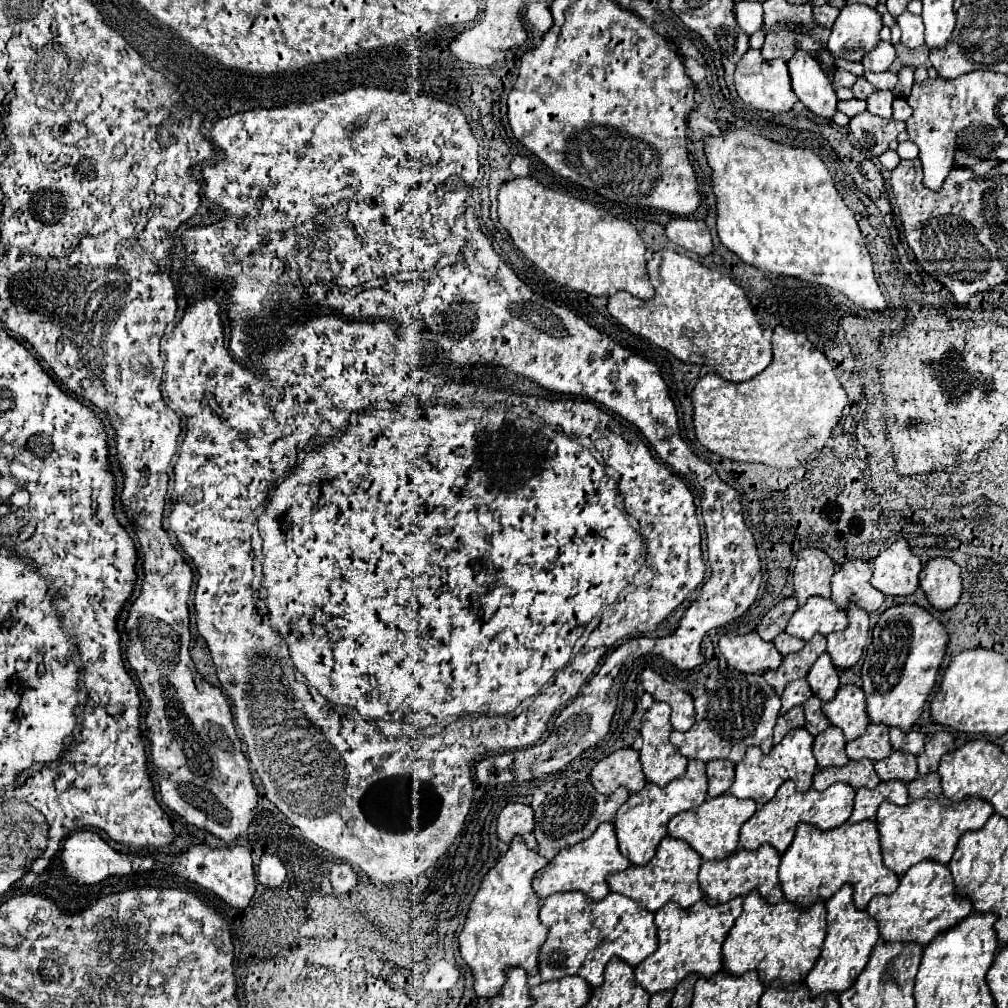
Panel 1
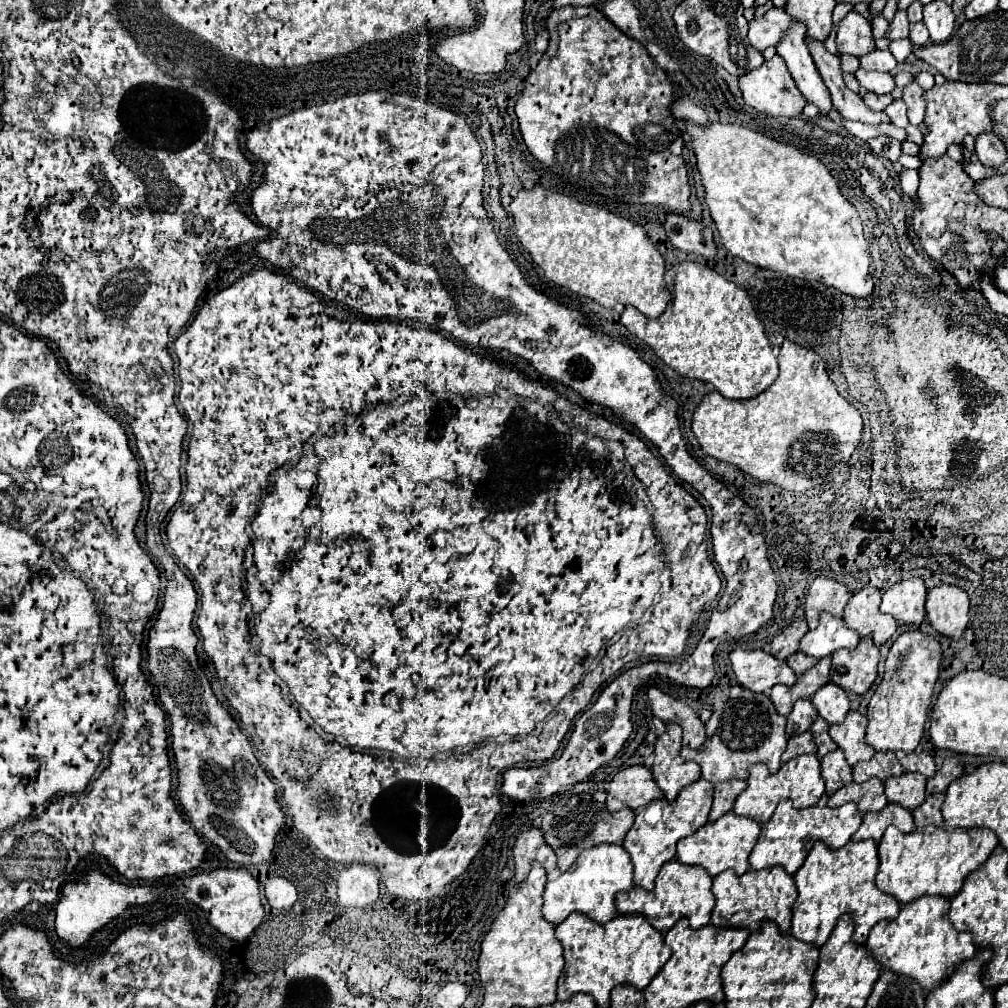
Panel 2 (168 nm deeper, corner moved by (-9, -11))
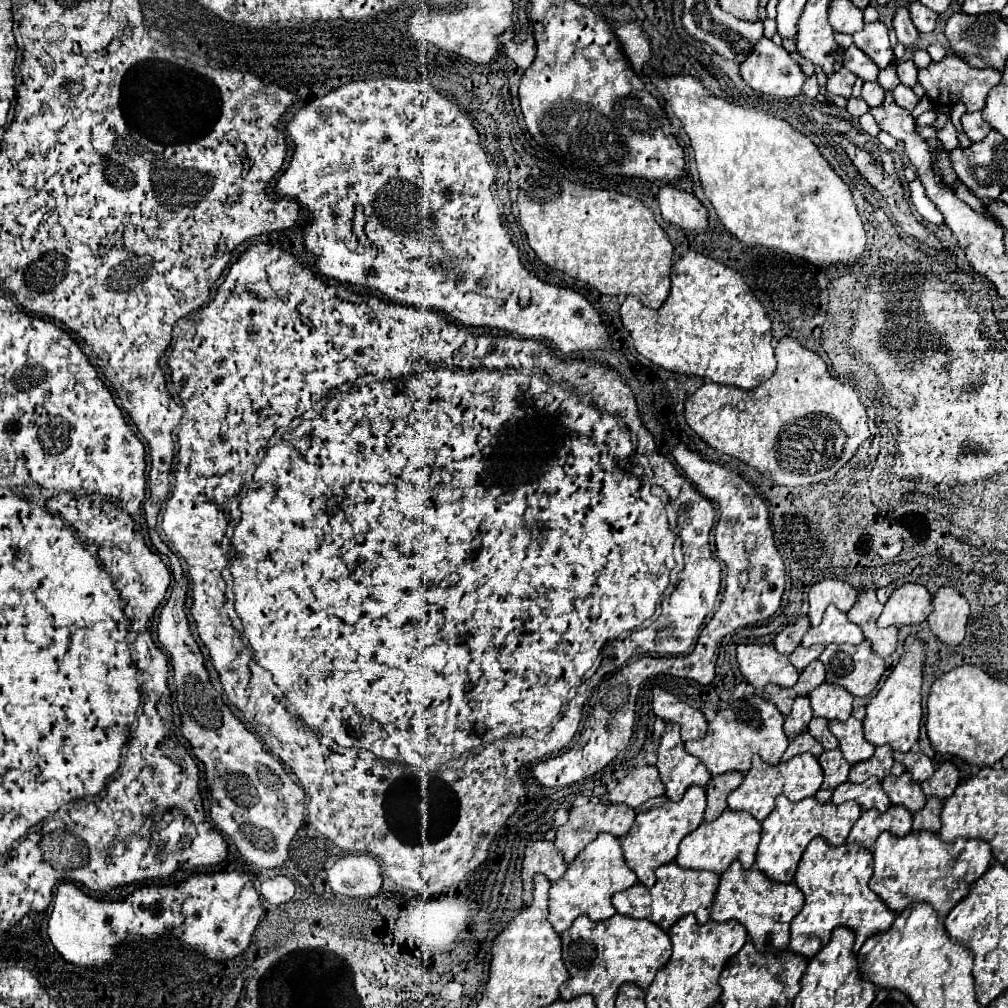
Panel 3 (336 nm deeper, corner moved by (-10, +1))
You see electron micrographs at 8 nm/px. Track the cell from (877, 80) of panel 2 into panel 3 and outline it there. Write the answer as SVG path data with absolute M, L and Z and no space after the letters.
M854 44L848 48L842 48L842 66L848 68L852 74L856 74L862 80L876 80L880 72L874 60L870 60L870 56L866 56Z

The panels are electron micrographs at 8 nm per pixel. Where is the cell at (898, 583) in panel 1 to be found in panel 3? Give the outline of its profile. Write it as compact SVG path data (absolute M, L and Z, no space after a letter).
M904 584L888 598L884 612L878 618L880 628L920 624L932 612L932 596L920 584Z

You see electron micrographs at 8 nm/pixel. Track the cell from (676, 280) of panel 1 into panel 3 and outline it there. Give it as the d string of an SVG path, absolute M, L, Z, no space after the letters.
M688 252L674 264L672 288L662 308L650 310L638 300L638 296L626 296L624 304L620 306L620 318L628 328L636 350L664 370L710 378L712 382L736 386L742 390L752 390L760 382L768 380L776 370L774 348L770 344L770 320L760 300L752 294L744 278L734 268L728 268L726 264L698 252Z

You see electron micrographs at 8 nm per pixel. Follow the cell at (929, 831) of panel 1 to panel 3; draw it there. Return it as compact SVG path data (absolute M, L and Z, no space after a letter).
M882 832L874 844L872 856L874 856L874 874L870 880L870 890L874 894L878 894L878 898L888 908L892 908L898 914L898 912L904 912L914 902L926 902L926 904L934 906L940 920L944 920L950 914L954 904L958 904L962 898L968 896L970 886L990 868L990 862L992 862L992 852L990 852L988 842L958 840L958 842L948 844L948 842L940 840L938 834L932 834L932 832L912 832L902 838L894 836L890 832Z

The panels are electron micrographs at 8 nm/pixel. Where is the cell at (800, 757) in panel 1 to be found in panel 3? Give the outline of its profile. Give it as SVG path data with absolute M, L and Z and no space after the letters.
M798 754L792 760L780 762L776 766L762 762L760 756L752 756L752 768L744 776L742 784L728 796L728 808L736 810L736 812L748 812L758 822L762 822L774 810L774 800L778 794L784 794L792 802L800 802L804 798L814 796L818 792L820 784L822 784L822 768L814 756Z

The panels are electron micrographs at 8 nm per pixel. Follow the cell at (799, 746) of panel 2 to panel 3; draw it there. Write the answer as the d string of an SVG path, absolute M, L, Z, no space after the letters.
M802 732L802 734L798 734L798 736L794 736L794 738L790 740L790 746L788 746L788 750L784 752L782 762L794 758L796 754L804 754L804 752L808 752L808 754L812 754L812 756L818 758L818 756L824 752L824 748L822 748L822 744L818 744L808 732Z

